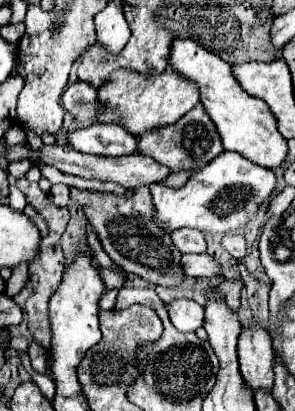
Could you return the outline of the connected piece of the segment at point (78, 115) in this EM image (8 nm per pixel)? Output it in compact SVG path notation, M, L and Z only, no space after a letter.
M76 81L62 96L63 108L82 123L96 123L98 115L104 111L104 105L98 101L98 93L92 85Z

